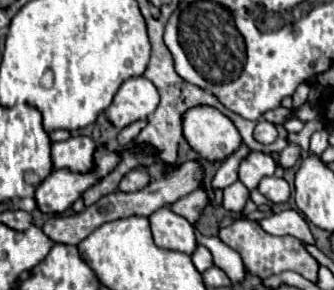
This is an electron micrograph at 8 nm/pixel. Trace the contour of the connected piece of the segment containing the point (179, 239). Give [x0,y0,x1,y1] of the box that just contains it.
[150,206,198,254]

